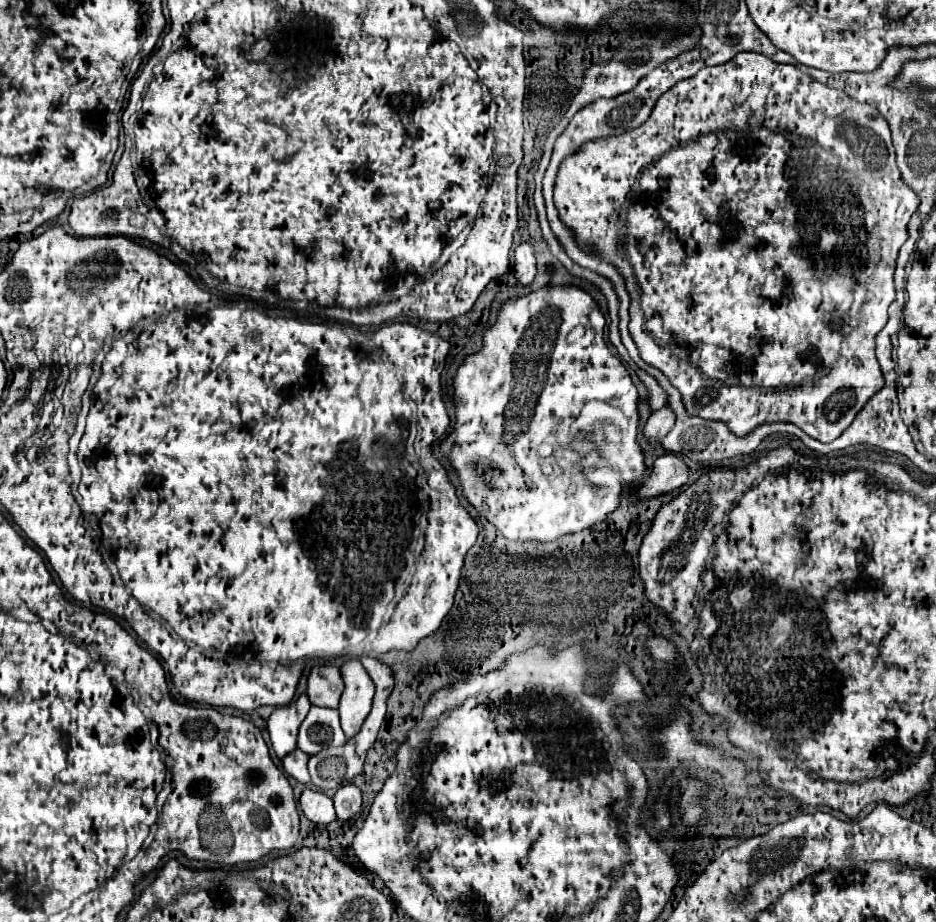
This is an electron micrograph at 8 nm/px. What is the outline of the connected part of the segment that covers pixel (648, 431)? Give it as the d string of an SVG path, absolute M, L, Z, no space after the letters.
M663 406L661 410L657 410L649 416L649 420L643 428L643 436L647 440L661 440L671 430L673 424L675 424L675 414L667 406Z

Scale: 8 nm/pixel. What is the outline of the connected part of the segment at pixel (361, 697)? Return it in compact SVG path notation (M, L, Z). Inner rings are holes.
M347 660L341 666L341 676L345 682L345 690L339 702L341 728L347 738L353 738L371 710L375 686L359 660Z

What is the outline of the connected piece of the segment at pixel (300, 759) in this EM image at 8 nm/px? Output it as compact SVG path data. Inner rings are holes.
M293 750L281 762L283 762L283 768L289 776L293 776L297 782L309 784L311 778L309 778L309 772L307 772L307 760L309 760L307 754L303 754L301 750Z

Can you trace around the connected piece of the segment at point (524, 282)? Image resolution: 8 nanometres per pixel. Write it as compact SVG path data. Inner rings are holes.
M529 242L519 244L515 250L515 278L519 286L529 286L535 278L535 250Z

